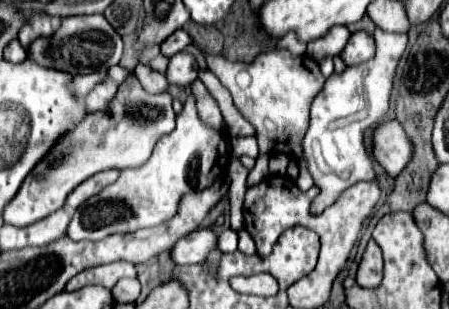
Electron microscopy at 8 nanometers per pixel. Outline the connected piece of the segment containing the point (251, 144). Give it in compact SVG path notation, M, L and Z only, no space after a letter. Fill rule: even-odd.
M228 137L228 145L232 157L240 157L240 155L248 155L254 159L258 157L258 143L254 137Z

